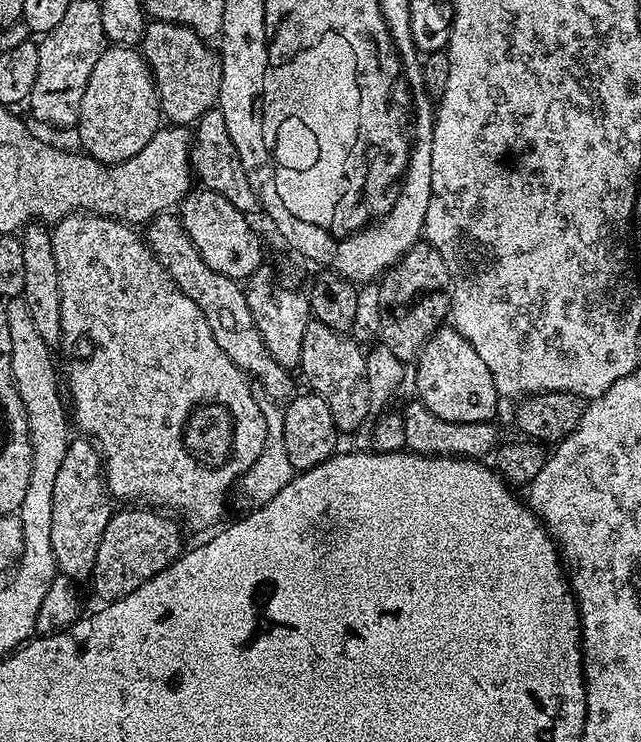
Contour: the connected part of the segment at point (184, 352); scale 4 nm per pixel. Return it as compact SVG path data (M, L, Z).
M95 214L63 216L51 229L54 258L58 262L58 282L62 294L62 352L68 355L66 392L70 397L70 416L75 427L77 424L84 431L81 433L91 438L100 449L100 458L104 465L104 483L108 485L109 493L117 501L120 499L124 500L120 502L147 502L152 506L169 504L173 508L171 509L173 513L181 512L188 519L190 527L208 528L211 524L219 522L220 515L224 512L224 499L227 498L228 491L231 488L233 491L240 476L246 474L246 470L250 470L254 462L258 462L258 454L262 454L268 441L270 420L269 417L264 417L264 412L256 401L257 393L249 377L238 366L234 366L234 362L226 358L226 350L222 350L222 346L214 342L214 334L210 334L210 326L202 310L198 310L198 306L194 306L194 302L190 302L190 298L186 298L186 294L178 290L170 274L154 258L148 245L137 233L135 236L132 232L135 231L121 221Z

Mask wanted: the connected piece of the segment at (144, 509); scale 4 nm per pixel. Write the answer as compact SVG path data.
M148 506L121 508L124 508L121 512L120 509L113 511L102 534L102 542L98 542L98 558L94 558L90 585L100 602L121 600L126 594L134 594L138 586L150 582L162 569L179 560L185 547L180 528L171 520L171 515L163 516L160 513L163 511Z

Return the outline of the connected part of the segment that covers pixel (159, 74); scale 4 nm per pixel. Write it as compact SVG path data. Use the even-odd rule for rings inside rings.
M152 20L144 25L144 37L138 48L152 71L152 81L156 83L156 97L160 100L163 119L172 126L192 126L206 110L217 107L222 86L222 66L217 49L212 49L207 39L198 35L194 29L181 24L172 24L169 20Z

